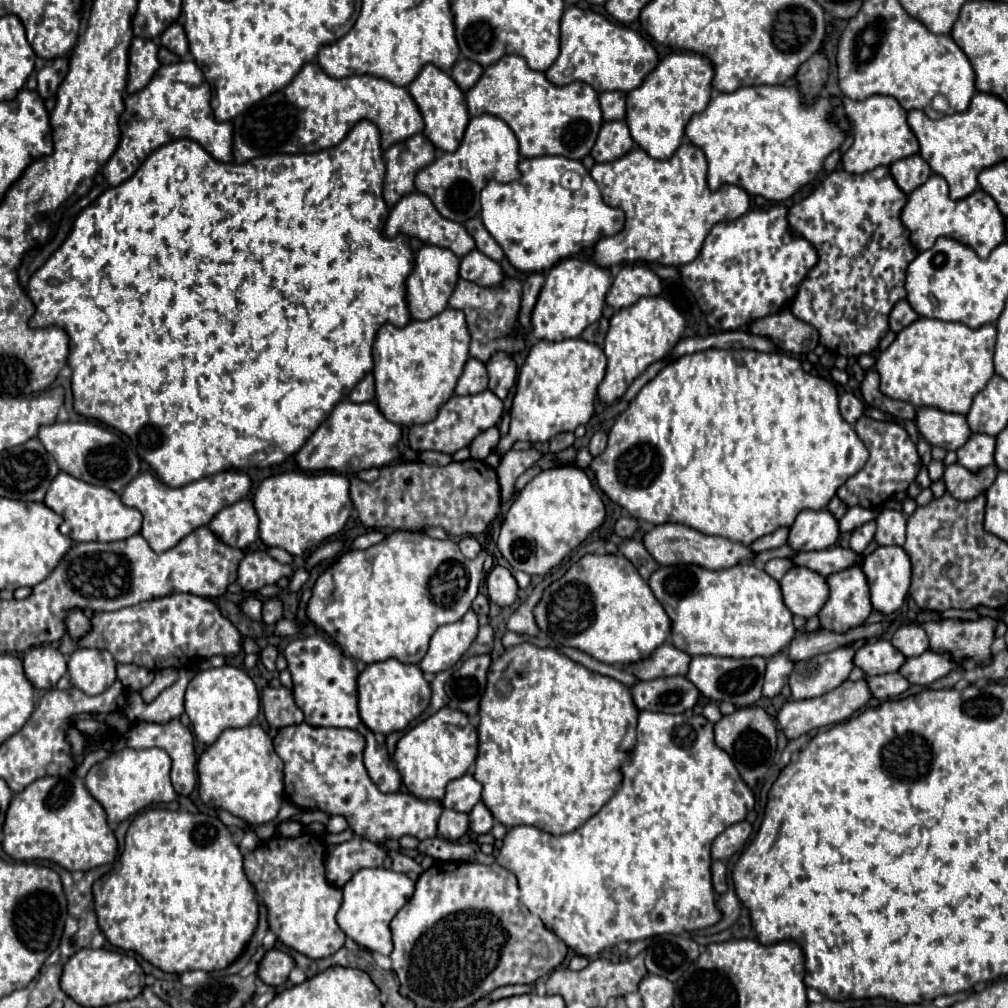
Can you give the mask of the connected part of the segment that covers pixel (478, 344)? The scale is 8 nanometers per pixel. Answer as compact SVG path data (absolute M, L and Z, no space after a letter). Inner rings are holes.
M505 278L501 286L497 288L483 288L475 282L469 280L459 280L449 304L457 310L465 312L467 324L469 324L469 332L471 332L471 348L469 354L481 362L487 362L495 352L499 350L507 350L507 352L519 352L523 350L523 334L521 334L521 326L517 322L519 316L519 308L521 308L521 282L515 278ZM511 332L517 332L515 340L511 336Z

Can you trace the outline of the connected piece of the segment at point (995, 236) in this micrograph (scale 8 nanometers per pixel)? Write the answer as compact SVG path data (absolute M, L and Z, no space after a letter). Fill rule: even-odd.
M933 174L925 184L909 194L909 202L903 208L901 220L911 232L911 242L919 250L929 250L937 238L947 236L971 246L981 258L987 258L989 252L1005 240L1005 216L999 212L997 202L981 188L955 202L949 198L947 180L939 174Z

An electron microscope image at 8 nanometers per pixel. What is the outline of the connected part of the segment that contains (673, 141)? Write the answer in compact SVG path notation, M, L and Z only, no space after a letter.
M675 52L659 62L645 82L627 94L627 124L633 140L657 160L667 160L679 148L689 118L703 112L711 100L713 62L695 52Z

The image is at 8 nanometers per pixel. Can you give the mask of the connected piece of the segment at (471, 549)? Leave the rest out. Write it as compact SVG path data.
M463 536L459 540L459 548L461 548L461 552L463 552L465 558L475 558L483 550L481 544L477 542L477 538L473 538L473 536Z

